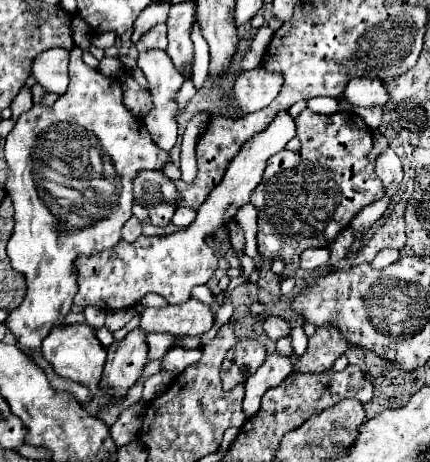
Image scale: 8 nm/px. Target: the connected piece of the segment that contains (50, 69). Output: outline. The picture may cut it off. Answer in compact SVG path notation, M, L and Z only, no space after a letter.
M61 48L45 50L33 62L33 76L47 92L65 94L69 84L67 64L69 64L69 50Z

